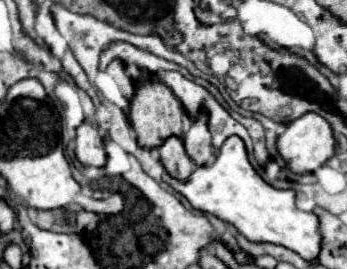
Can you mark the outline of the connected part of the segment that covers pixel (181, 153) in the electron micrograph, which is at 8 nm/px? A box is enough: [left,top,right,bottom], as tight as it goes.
[159,136,193,176]

